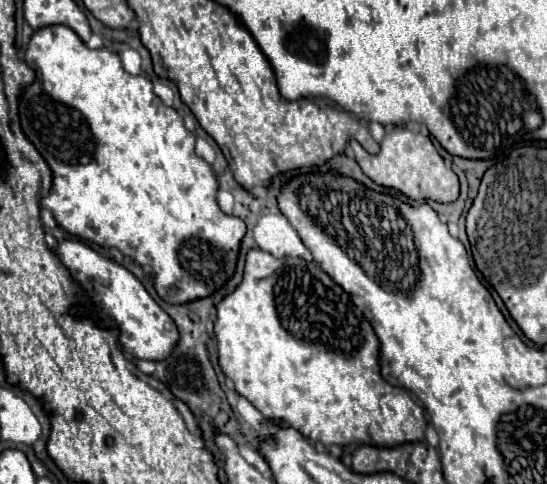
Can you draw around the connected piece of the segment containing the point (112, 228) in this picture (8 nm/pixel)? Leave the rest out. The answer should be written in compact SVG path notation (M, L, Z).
M56 24L56 26L44 26L40 30L36 30L30 36L30 42L24 50L24 62L34 70L36 78L32 84L28 84L22 94L20 94L20 126L24 130L24 136L36 146L36 150L40 152L40 156L46 160L46 164L52 170L52 188L48 192L48 196L44 196L40 200L42 208L48 208L52 212L52 216L56 218L56 222L68 230L70 234L100 244L100 246L114 246L118 248L124 256L134 258L140 266L148 264L152 266L154 274L156 274L156 292L162 300L166 302L174 302L174 304L182 304L194 298L202 298L208 296L210 292L214 292L218 286L222 286L226 282L228 276L234 274L236 268L236 260L238 260L238 244L242 240L242 236L246 234L246 224L236 218L236 216L228 216L224 214L218 204L216 204L216 192L218 192L218 182L216 176L210 168L210 164L206 160L202 160L196 154L196 138L192 132L186 130L182 116L166 106L152 90L152 82L146 76L132 76L122 68L120 56L116 52L110 52L108 48L88 48L80 36L64 26L64 24Z

